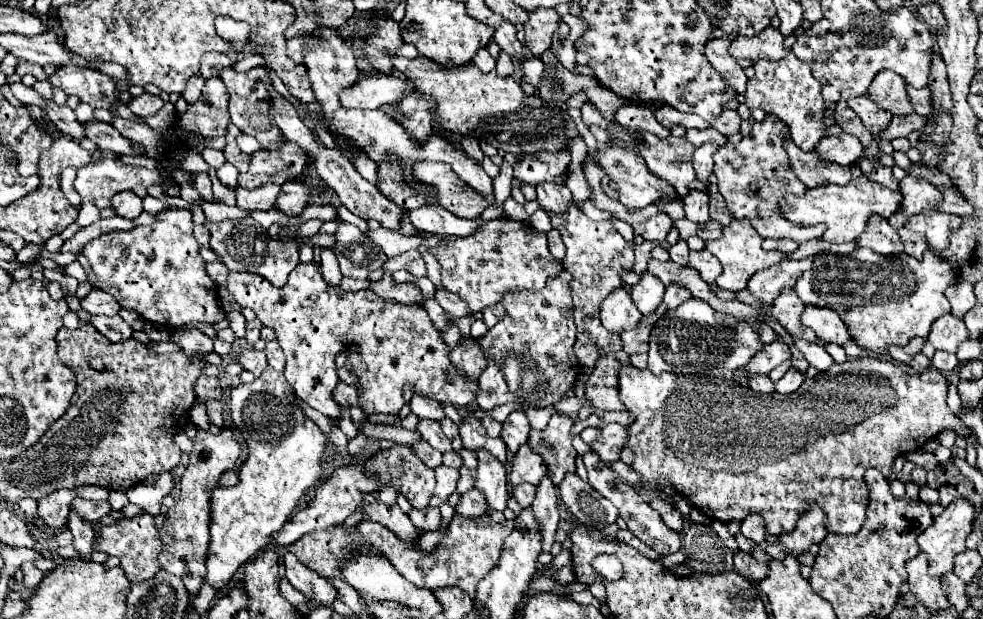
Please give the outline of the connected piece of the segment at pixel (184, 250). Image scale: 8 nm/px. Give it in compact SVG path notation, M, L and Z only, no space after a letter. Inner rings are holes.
M189 208L161 210L151 226L101 234L83 248L83 254L97 276L99 288L115 296L123 308L139 312L149 322L179 328L187 322L215 324L225 318L215 292L217 284L209 278L205 260L199 254L199 242L191 234Z

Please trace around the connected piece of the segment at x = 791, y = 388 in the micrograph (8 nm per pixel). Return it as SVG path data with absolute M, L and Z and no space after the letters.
M789 368L785 372L785 376L775 382L775 390L779 394L791 394L791 392L795 392L803 384L803 380L805 380L803 372L799 372L797 368Z

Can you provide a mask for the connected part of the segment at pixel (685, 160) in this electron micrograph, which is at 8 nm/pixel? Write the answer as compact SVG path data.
M639 132L639 136L649 144L647 152L641 152L649 170L659 178L667 180L683 198L689 192L689 182L695 178L693 170L693 152L695 146L685 140L685 136L675 138L657 138L651 132Z

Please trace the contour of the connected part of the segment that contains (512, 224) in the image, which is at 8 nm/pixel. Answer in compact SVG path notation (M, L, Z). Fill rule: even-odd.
M511 218L491 220L475 236L463 240L447 238L429 252L441 262L443 286L467 302L471 312L481 312L485 306L501 302L509 290L539 290L549 276L561 270L561 262L547 248L545 232Z

